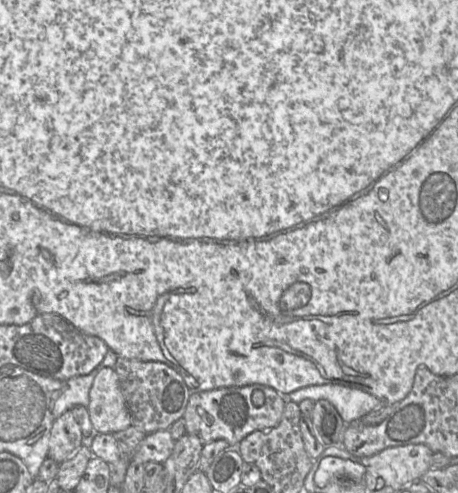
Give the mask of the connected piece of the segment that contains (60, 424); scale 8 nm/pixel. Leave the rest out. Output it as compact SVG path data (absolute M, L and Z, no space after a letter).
M68 410L52 426L48 457L61 464L73 456L85 441L80 425L71 410Z

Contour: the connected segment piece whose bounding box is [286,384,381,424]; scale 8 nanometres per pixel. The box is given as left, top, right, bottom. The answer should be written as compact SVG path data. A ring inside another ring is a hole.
M342 384L310 385L291 392L286 398L297 404L304 399L314 402L326 399L335 406L346 424L360 421L381 403L378 398L365 391Z

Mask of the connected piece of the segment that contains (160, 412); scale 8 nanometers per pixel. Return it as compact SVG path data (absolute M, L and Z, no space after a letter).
M118 356L114 367L120 380L132 426L146 434L167 430L183 417L191 390L183 377L172 367L160 361L143 361Z

